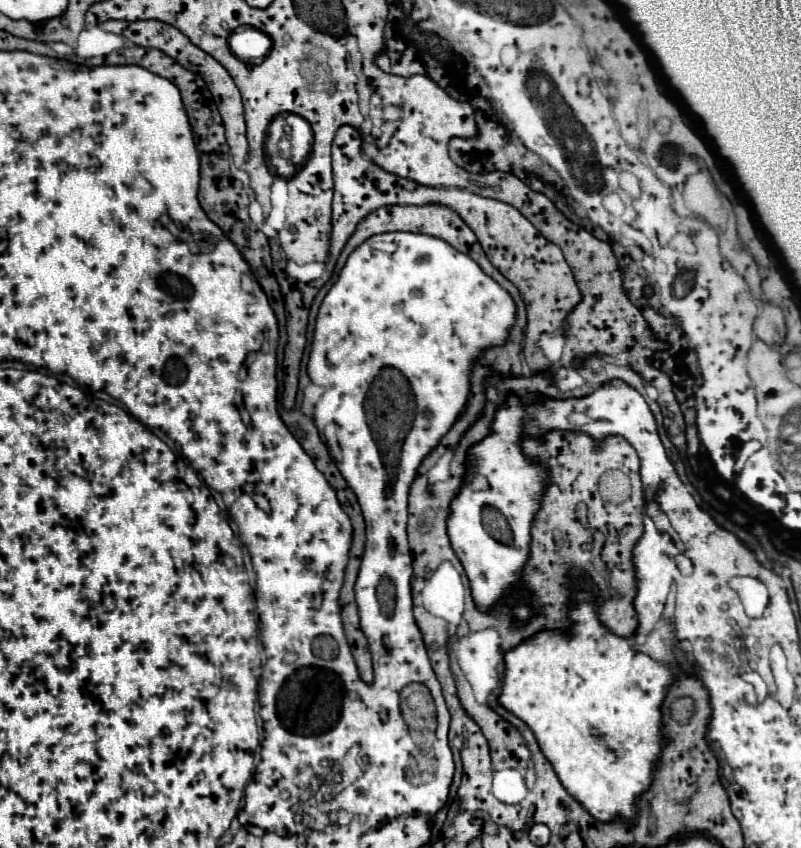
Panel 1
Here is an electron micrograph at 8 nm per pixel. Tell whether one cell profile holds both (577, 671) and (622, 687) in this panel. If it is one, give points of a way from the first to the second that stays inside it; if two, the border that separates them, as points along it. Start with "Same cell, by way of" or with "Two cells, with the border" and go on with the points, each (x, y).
Same cell, by way of (595, 680)

